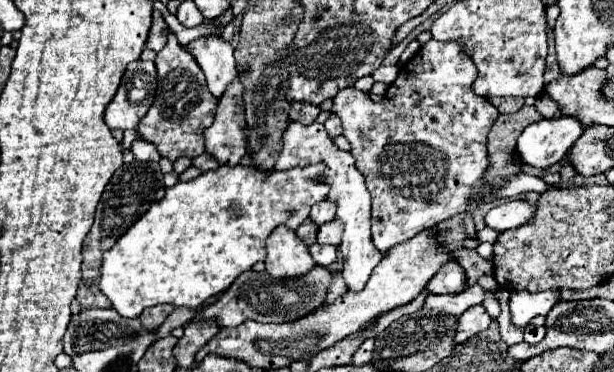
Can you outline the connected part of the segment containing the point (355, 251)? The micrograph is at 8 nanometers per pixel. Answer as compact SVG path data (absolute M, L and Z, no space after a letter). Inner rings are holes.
M287 122L287 130L281 136L283 146L275 162L275 170L289 170L293 166L307 166L307 164L317 164L325 162L327 168L323 172L323 182L331 186L327 200L337 204L337 214L335 220L343 222L343 240L339 244L339 252L343 256L343 278L347 282L349 290L361 290L365 282L369 280L375 264L383 258L383 254L373 246L371 242L371 196L363 184L363 174L359 174L355 166L355 158L337 148L333 138L325 132L323 124L309 124L303 126L299 122Z

